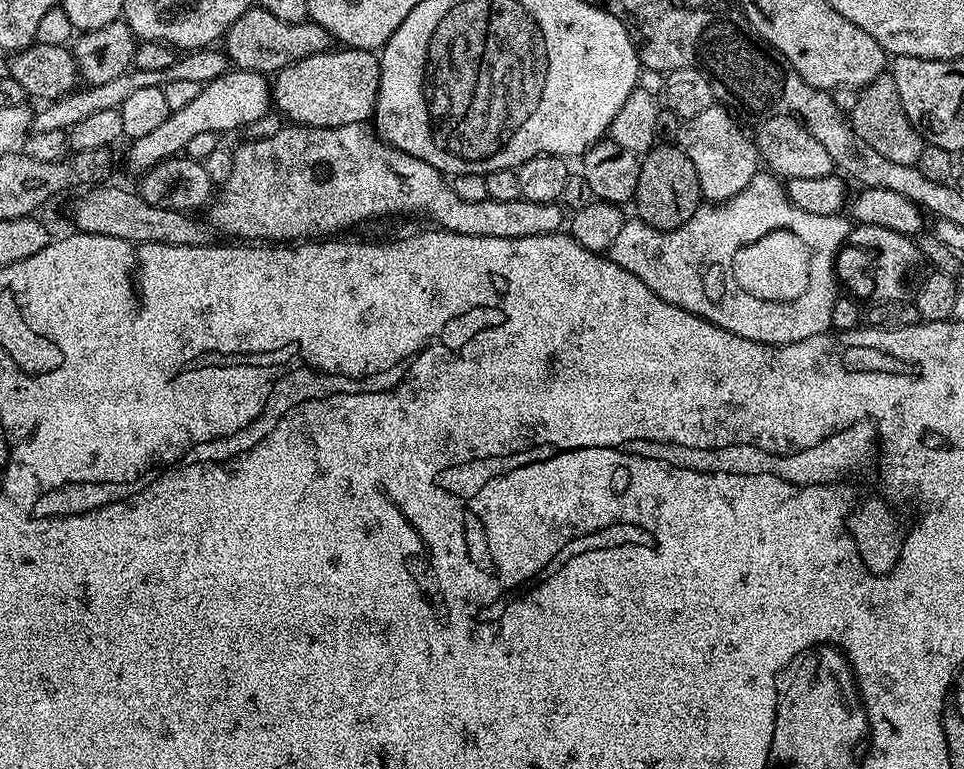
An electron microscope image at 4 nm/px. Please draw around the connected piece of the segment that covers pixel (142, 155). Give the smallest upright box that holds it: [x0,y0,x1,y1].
[127,71,270,174]

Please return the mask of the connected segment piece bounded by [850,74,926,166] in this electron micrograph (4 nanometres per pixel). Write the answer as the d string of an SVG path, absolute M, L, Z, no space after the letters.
M891 74L874 78L865 88L857 91L850 119L858 138L866 141L873 150L878 150L878 154L890 158L890 162L902 162L902 166L910 166L916 165L921 157L926 141L920 130L910 122L910 118L906 118Z

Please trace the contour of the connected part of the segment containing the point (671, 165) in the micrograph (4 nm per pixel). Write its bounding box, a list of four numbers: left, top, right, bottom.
[634,142,702,232]

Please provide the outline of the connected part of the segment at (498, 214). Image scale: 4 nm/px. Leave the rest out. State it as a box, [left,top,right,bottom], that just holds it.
[207,123,566,242]

